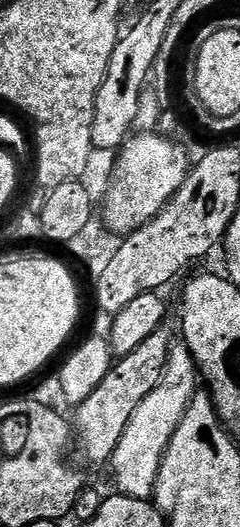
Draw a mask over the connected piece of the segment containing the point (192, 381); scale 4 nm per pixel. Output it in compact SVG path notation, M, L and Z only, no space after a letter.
M185 343L171 344L166 370L156 391L152 391L136 411L132 411L132 419L128 419L128 427L124 427L124 435L120 435L120 443L108 462L109 468L114 468L114 481L121 496L141 501L153 498L164 451L172 435L176 435L176 427L180 427L180 419L184 419L184 411L188 411L190 401L199 389L200 374L190 358L188 347Z

